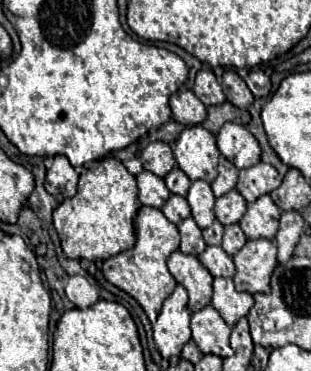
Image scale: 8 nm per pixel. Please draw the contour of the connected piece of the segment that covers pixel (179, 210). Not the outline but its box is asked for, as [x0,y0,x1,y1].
[162,196,190,224]

